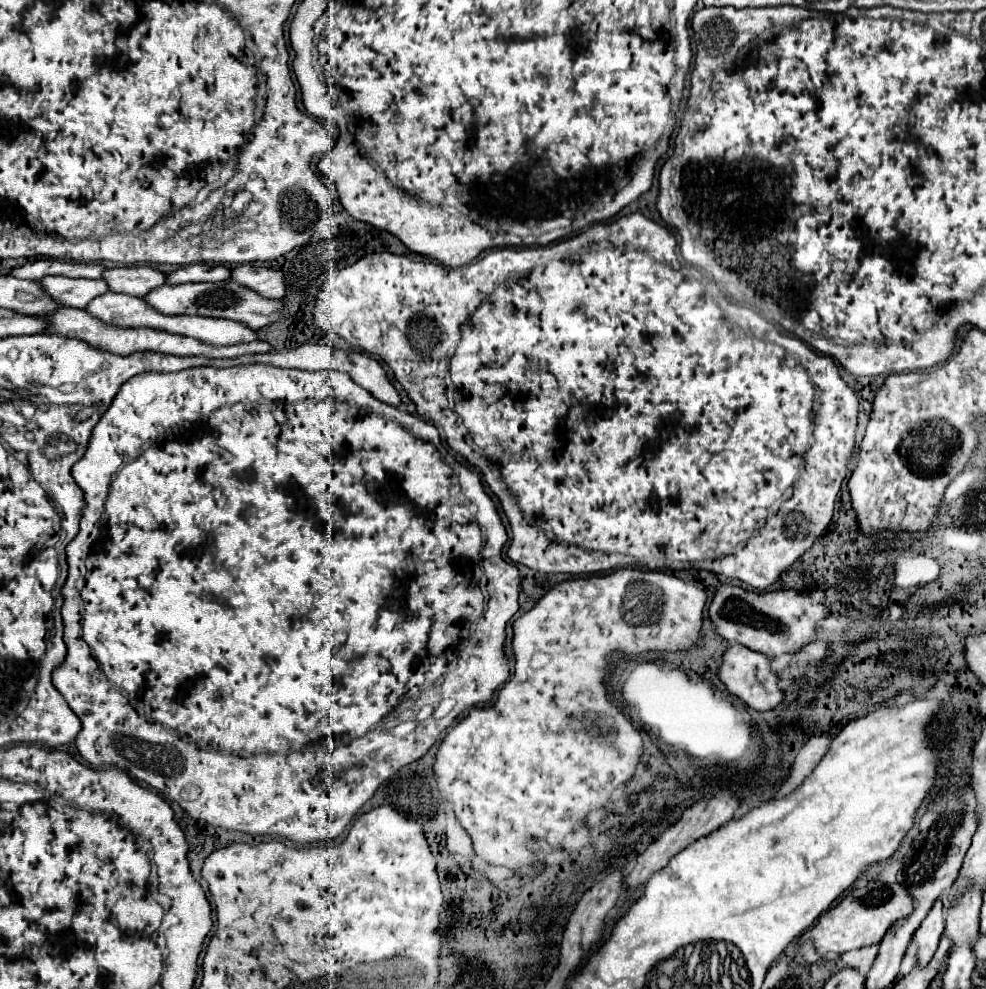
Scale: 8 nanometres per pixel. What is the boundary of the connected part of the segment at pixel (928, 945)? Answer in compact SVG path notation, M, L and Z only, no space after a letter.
M937 900L933 904L933 908L929 910L927 918L921 922L921 926L917 928L913 940L917 942L919 950L917 950L917 962L921 966L925 966L933 954L937 952L937 946L939 946L939 940L941 940L941 934L945 930L945 916L943 916L943 902Z

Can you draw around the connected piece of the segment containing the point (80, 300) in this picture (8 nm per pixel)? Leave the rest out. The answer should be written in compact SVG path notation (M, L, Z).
M47 276L41 280L41 286L62 306L79 309L84 309L93 298L109 292L105 280L65 278L65 276Z

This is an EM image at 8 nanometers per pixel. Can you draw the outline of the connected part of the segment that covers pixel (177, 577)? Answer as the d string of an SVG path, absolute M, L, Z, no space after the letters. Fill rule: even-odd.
M247 364L247 366L233 366L233 368L213 368L213 366L199 366L199 368L189 368L189 370L181 370L181 372L173 372L173 374L153 374L153 372L145 372L145 374L137 374L137 376L133 376L133 378L129 378L129 382L125 382L125 384L123 384L123 386L121 386L121 390L119 390L119 394L117 394L117 396L115 396L115 400L113 400L113 404L111 404L111 406L109 406L109 410L107 410L107 412L105 412L105 414L103 414L103 418L101 418L101 420L99 420L99 424L97 424L97 426L95 426L95 428L93 428L93 436L91 436L91 440L89 440L89 446L87 446L87 452L85 452L85 456L83 456L83 458L81 458L81 460L79 460L79 462L77 462L77 464L75 464L75 466L73 466L73 468L71 468L71 474L73 474L73 478L75 478L75 482L77 482L77 486L79 486L79 488L81 488L81 490L83 490L83 500L85 500L85 508L83 508L83 512L81 512L81 520L79 520L79 534L77 534L77 536L75 536L75 538L73 538L73 542L69 542L69 546L67 546L67 548L65 548L65 552L67 552L67 564L69 564L69 576L67 576L67 580L65 580L65 586L63 586L63 590L61 590L61 592L63 592L63 600L65 600L65 602L63 602L63 608L61 608L61 610L63 610L63 624L65 624L65 644L67 644L67 658L65 658L65 662L63 662L63 664L59 664L59 666L57 666L57 668L55 668L55 670L53 670L53 686L55 686L55 688L57 688L57 690L59 690L59 692L61 692L61 696L63 696L63 698L65 698L65 702L67 702L67 704L69 704L69 708L71 708L71 710L73 710L73 712L75 712L75 714L77 714L77 716L79 716L79 720L81 720L81 732L79 732L79 734L77 734L77 740L75 740L75 744L77 744L77 750L79 750L79 754L81 754L81 756L83 756L83 758L85 758L85 760L87 760L87 762L89 762L89 764L93 764L93 766L115 766L115 768L119 768L119 770L125 770L125 772L127 772L127 774L129 774L129 776L131 776L131 778L135 778L135 780L139 780L139 782L145 782L145 784L149 784L149 786L151 786L151 788L155 788L155 790L157 790L157 792L161 792L161 794L165 794L165 798L169 798L169 800L175 800L175 802L177 802L177 804L179 804L179 806L181 806L181 808L183 808L183 810L185 810L185 812L187 812L187 814L189 814L189 816L191 816L191 818L197 818L197 820L199 820L199 818L201 818L201 820L207 820L207 822L209 822L209 824L213 824L213 826L221 826L221 828L229 828L229 830L239 830L239 832L247 832L247 834L277 834L277 836L285 836L285 838L289 838L289 840L293 840L293 842L299 842L299 844L305 844L305 842L317 842L317 840L333 840L333 838L337 838L337 836L339 836L339 834L341 834L341 832L343 832L343 830L345 830L345 826L347 826L347 824L349 824L349 822L351 822L351 820L353 820L353 816L355 816L355 812L357 812L357 810L359 810L359 808L361 808L361 806L363 806L363 804L365 804L365 802L367 802L367 800L369 800L369 798L371 798L371 796L373 796L373 792L375 792L375 790L377 790L377 788L379 788L379 784L381 784L381 782L385 782L385 780L387 780L387 778L391 778L391 776L393 776L393 774L395 774L395 772L397 772L397 770L399 770L399 768L401 768L401 766L403 766L403 764L411 764L411 762L415 762L415 760L419 760L419 758L421 758L421 756L425 756L425 754L427 754L427 752L425 752L425 750L429 750L429 748L431 748L431 746L433 746L433 744L435 744L435 740L437 740L437 738L439 738L439 736L441 736L441 734L443 734L443 732L445 732L445 730L447 730L447 728L449 728L449 726L451 726L451 724L453 724L453 722L455 722L455 720L457 720L457 716L459 716L459 714L461 714L461 712L463 712L463 710L467 710L467 708L473 708L473 706L483 706L483 704L489 704L489 702L491 702L491 698L493 698L493 692L495 692L495 690L497 690L497 688L499 688L499 686L501 686L501 684L503 684L503 682L505 682L505 680L507 680L507 678L509 678L509 662L507 662L507 656L505 656L505 648L503 648L503 646L505 646L505 640L507 640L507 634L505 634L505 628L507 628L507 622L509 622L509 620L511 620L511 616L513 616L513 614L515 614L515 612L517 612L517 610L519 610L519 604L517 604L517 596L519 596L519 584L521 584L521 578L519 578L519 570L517 570L517 568L515 568L515 566L509 566L509 564L507 564L507 562L505 562L505 560L503 560L503 556L501 556L501 552L503 552L503 546L505 546L505 542L507 542L507 532L505 532L505 528L503 528L503 524L501 524L501 516L499 516L499 512L497 512L497 508L495 508L495 504L493 504L493 500L491 500L491 498L489 498L489 496L487 496L487 494L485 494L485 490L483 490L483 486L481 486L481 480L479 480L479 474L477 474L477 472L475 472L475 470L471 470L471 468L467 468L467 466L463 466L463 464L459 464L459 462L455 462L455 460L453 460L453 456L451 456L451 454L449 454L449 452L447 452L447 450L445 450L445 448L443 448L443 444L441 444L441 438L439 438L439 432L437 432L437 430L435 430L435 428L433 428L433 426L431 426L431 424L429 424L429 422L423 422L423 420L421 420L421 418L417 418L417 416L411 416L411 414L409 414L409 412L401 412L401 410L397 410L397 408L391 408L391 406L389 406L389 404L385 404L385 402L381 402L381 400L377 400L377 398L373 398L373 394L369 394L369 392L365 392L365 390L363 390L363 388L361 388L361 386L357 386L357 384L355 384L355 382L353 382L353 380L351 380L351 378L349 378L349 374L345 374L345 372L335 372L335 370L333 370L333 372L331 372L331 370L323 370L323 372L305 372L305 370L287 370L287 368L275 368L275 366L269 366L269 364ZM169 426L175 426L175 432L171 432L171 434L167 434L167 436L165 436L165 438L167 438L167 440L163 440L163 444L161 444L161 446L159 446L159 444L157 444L157 442L155 442L155 444L153 444L153 446L149 446L149 448L147 448L147 450L145 450L145 446L147 446L147 444L149 444L149 442L153 442L153 438L157 438L157 436L161 436L161 434L163 434L163 430L165 430L165 428L169 428ZM121 466L125 466L125 468L123 468L123 470L121 470L121 472L119 472L119 474L117 474L117 478L115 478L115 480L113 480L113 484L111 484L111 490L109 490L109 480L111 480L111 478L113 478L113 474L115 474L115 472L117 472L117 470L119 470L119 468L121 468ZM81 598L83 598L83 606L85 606L85 618L83 618L83 622L81 622ZM355 766L357 766L357 768L361 768L361 770L367 770L367 778L359 778L359 788L357 788L357 784L355 784L355 788L353 788L353 784L351 784L351 792L349 792L349 798L347 798L347 786L345 786L345 780L337 780L337 778L339 778L339 776L333 776L333 774L339 774L339 772L347 772L347 770L349 770L349 768L355 768ZM325 780L327 780L327 782L331 782L331 780L333 780L333 782L331 782L331 786L333 786L333 792L329 792L329 788L327 788L327 790L325 790L325 788L323 788L323 782L325 782Z

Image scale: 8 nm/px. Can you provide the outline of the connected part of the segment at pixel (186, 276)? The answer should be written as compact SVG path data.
M191 264L177 268L167 274L167 284L185 284L185 282L223 282L231 278L231 268L215 264Z

